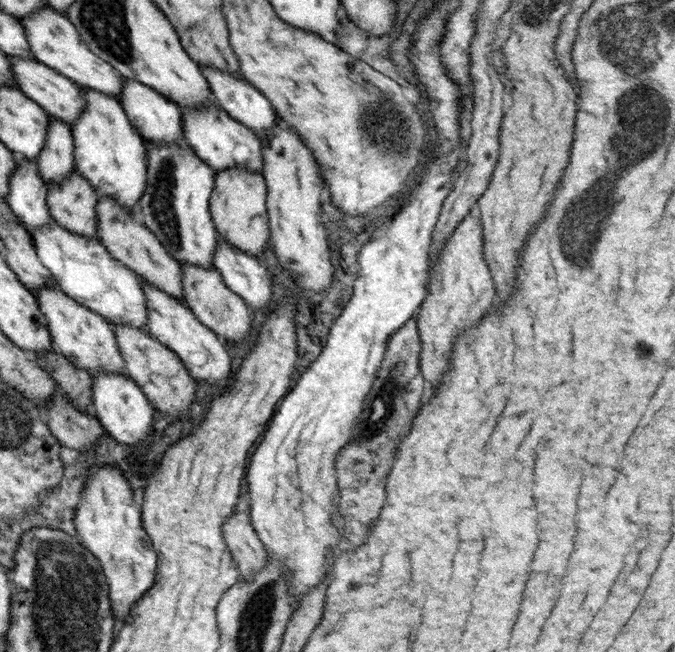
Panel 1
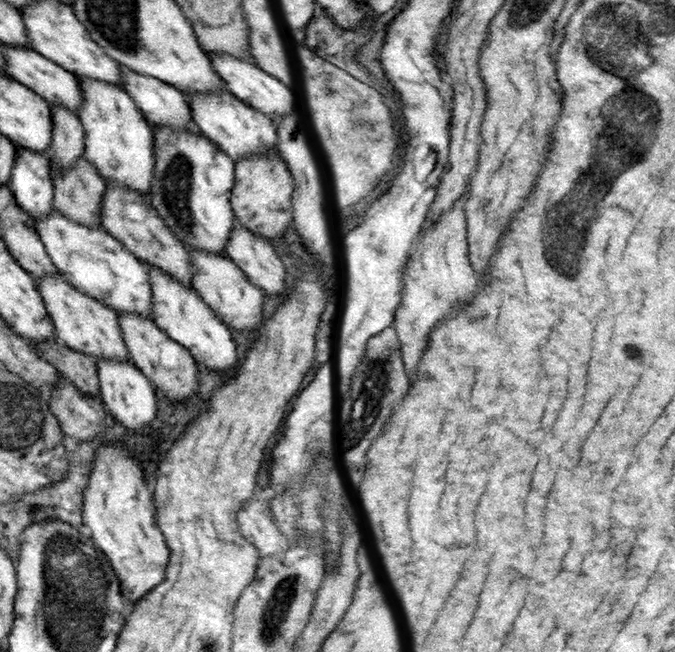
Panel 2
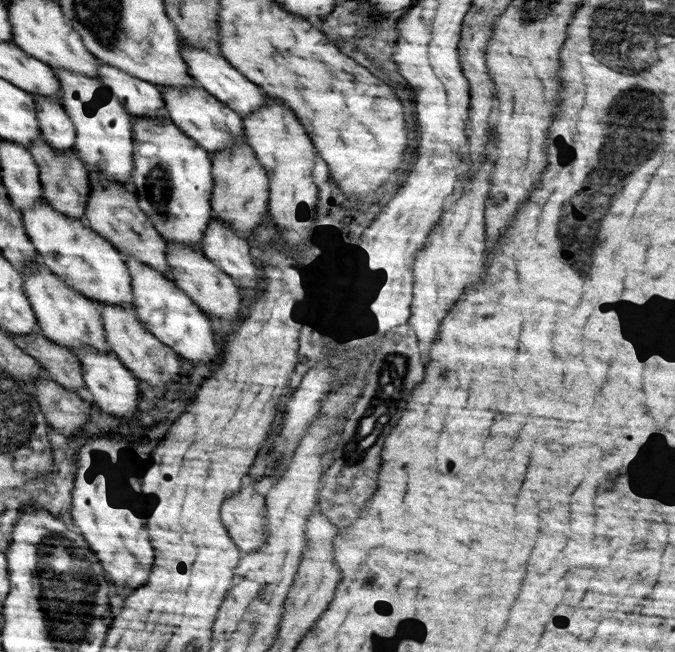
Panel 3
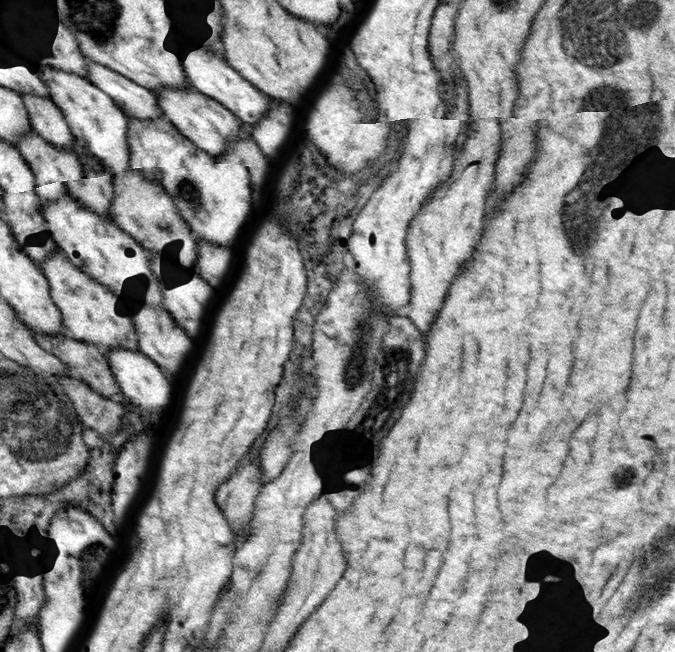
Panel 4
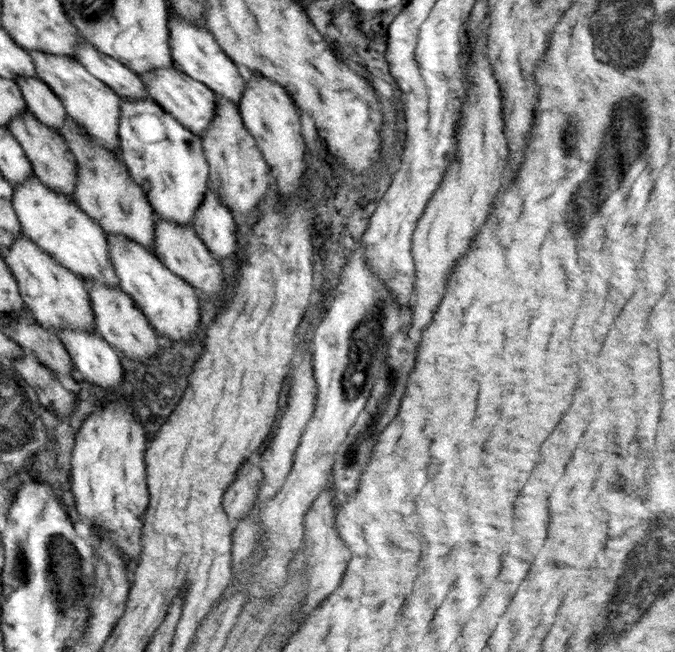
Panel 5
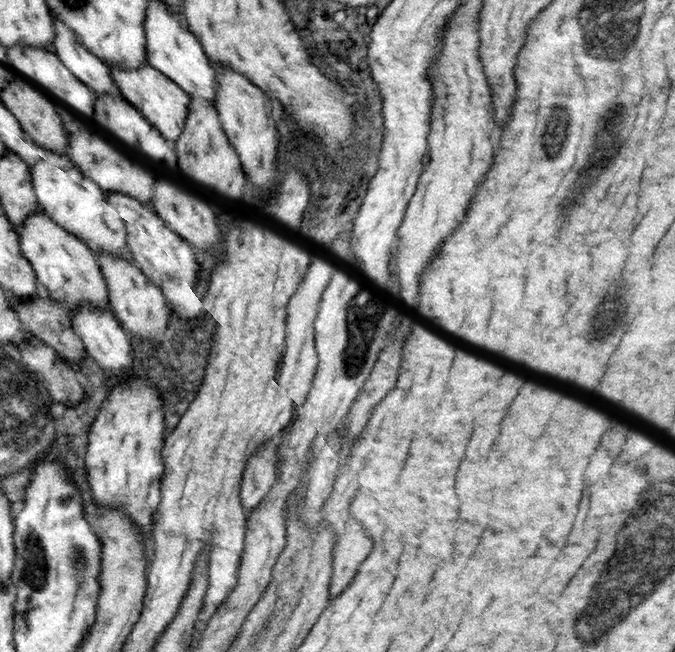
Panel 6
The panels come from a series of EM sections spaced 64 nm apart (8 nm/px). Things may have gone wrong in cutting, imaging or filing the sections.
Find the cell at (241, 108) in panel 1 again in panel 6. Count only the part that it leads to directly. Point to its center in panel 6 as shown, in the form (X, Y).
(171, 47)

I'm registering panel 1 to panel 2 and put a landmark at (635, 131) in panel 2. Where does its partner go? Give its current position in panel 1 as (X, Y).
(645, 129)

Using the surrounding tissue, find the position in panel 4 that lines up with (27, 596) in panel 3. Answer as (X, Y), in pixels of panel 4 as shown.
(67, 607)

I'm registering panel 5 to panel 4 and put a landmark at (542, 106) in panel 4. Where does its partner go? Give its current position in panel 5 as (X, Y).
(570, 111)

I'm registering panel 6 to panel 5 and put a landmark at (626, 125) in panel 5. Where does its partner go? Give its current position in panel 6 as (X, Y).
(612, 123)

